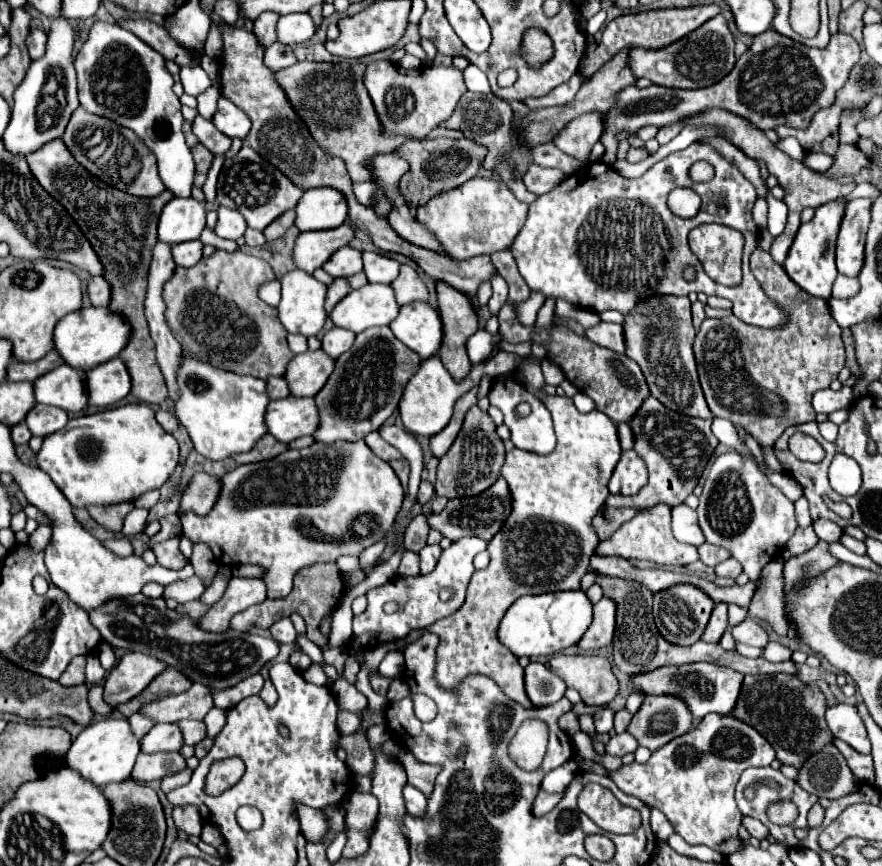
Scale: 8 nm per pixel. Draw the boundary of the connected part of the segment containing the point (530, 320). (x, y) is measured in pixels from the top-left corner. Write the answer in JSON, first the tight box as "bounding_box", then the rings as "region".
{"bounding_box":[516,292,544,326],"region":[[[532,292],[532,296],[526,302],[518,304],[518,308],[516,308],[520,322],[524,326],[532,326],[536,322],[536,314],[542,308],[542,304],[544,304],[544,296],[540,292]]]}

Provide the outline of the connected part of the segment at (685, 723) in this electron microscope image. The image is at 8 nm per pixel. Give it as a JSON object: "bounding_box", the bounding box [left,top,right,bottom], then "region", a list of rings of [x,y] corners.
{"bounding_box":[628,694,692,752],"region":[[[668,694],[646,696],[640,710],[634,714],[628,732],[638,740],[640,746],[652,752],[686,734],[692,728],[692,714],[680,698],[668,698]]]}

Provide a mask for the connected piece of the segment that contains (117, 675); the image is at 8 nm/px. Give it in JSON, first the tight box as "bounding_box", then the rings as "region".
{"bounding_box":[104,652,166,708],"region":[[[140,652],[126,654],[116,668],[110,670],[104,682],[104,700],[116,708],[138,696],[162,670],[166,664],[158,658],[144,656]]]}

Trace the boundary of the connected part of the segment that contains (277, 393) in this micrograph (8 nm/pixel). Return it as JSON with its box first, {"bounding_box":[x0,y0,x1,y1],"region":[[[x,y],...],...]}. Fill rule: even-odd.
{"bounding_box":[268,378,290,400],"region":[[[268,378],[268,394],[272,400],[278,400],[278,398],[286,398],[290,396],[290,390],[288,390],[288,382],[286,378]]]}

